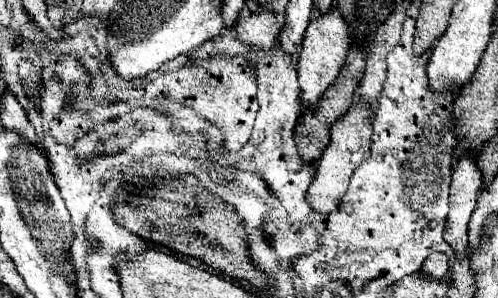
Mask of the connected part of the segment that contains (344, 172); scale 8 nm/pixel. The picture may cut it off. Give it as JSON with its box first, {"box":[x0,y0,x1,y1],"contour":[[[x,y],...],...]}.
{"box":[307,101,373,215],"contour":[[[355,101],[351,105],[351,109],[345,113],[345,117],[333,125],[329,145],[325,147],[325,151],[317,163],[317,173],[315,173],[315,179],[307,193],[307,203],[311,205],[313,211],[329,215],[339,209],[339,203],[341,203],[343,195],[347,193],[347,185],[349,185],[349,179],[351,179],[355,167],[369,157],[371,119],[373,119],[373,113],[371,113],[369,105],[359,105],[359,101]]]}

